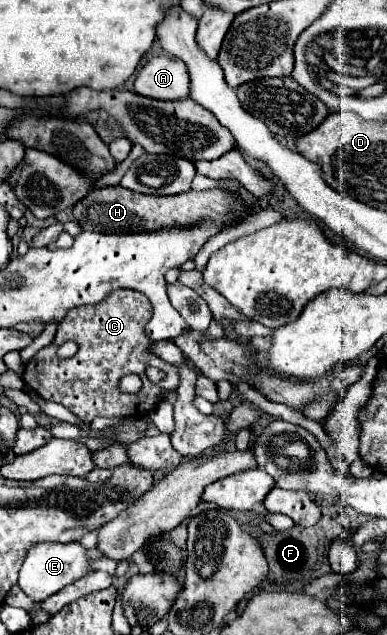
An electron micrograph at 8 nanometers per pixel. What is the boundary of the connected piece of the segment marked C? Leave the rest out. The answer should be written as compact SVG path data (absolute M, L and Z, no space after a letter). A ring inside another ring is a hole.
M116 289L102 303L72 307L66 313L66 319L58 323L54 343L40 349L26 363L22 379L42 399L64 405L82 421L90 423L98 415L142 419L156 407L158 393L162 389L176 389L180 383L180 369L152 353L152 345L156 341L152 341L144 331L150 319L150 299L134 289ZM68 339L78 343L78 353L70 361L62 361L56 357L56 347ZM146 365L152 365L164 373L160 385L150 383L150 379L146 377ZM128 373L136 373L142 379L142 389L134 395L124 395L118 389L120 377Z

